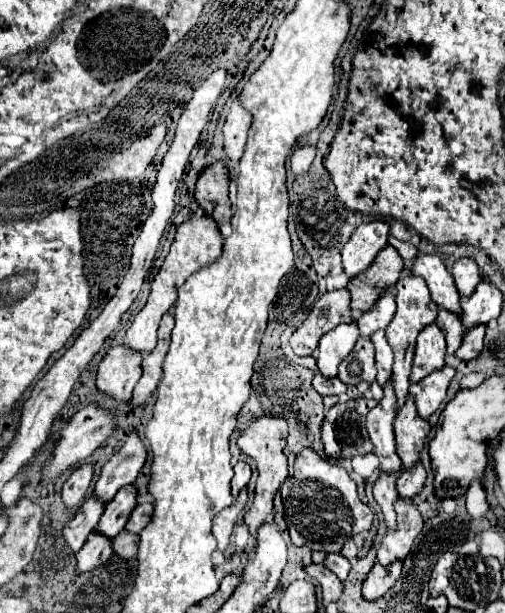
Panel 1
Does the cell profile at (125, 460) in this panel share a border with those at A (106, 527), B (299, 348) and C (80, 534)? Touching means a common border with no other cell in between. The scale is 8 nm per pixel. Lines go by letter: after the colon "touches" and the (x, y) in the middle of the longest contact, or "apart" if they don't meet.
A: touches (118, 490)
B: apart
C: touches (100, 498)

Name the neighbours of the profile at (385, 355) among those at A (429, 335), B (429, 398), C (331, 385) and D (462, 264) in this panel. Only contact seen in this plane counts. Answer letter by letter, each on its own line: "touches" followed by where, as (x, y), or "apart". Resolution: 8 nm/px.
A: apart
B: apart
C: apart
D: apart

